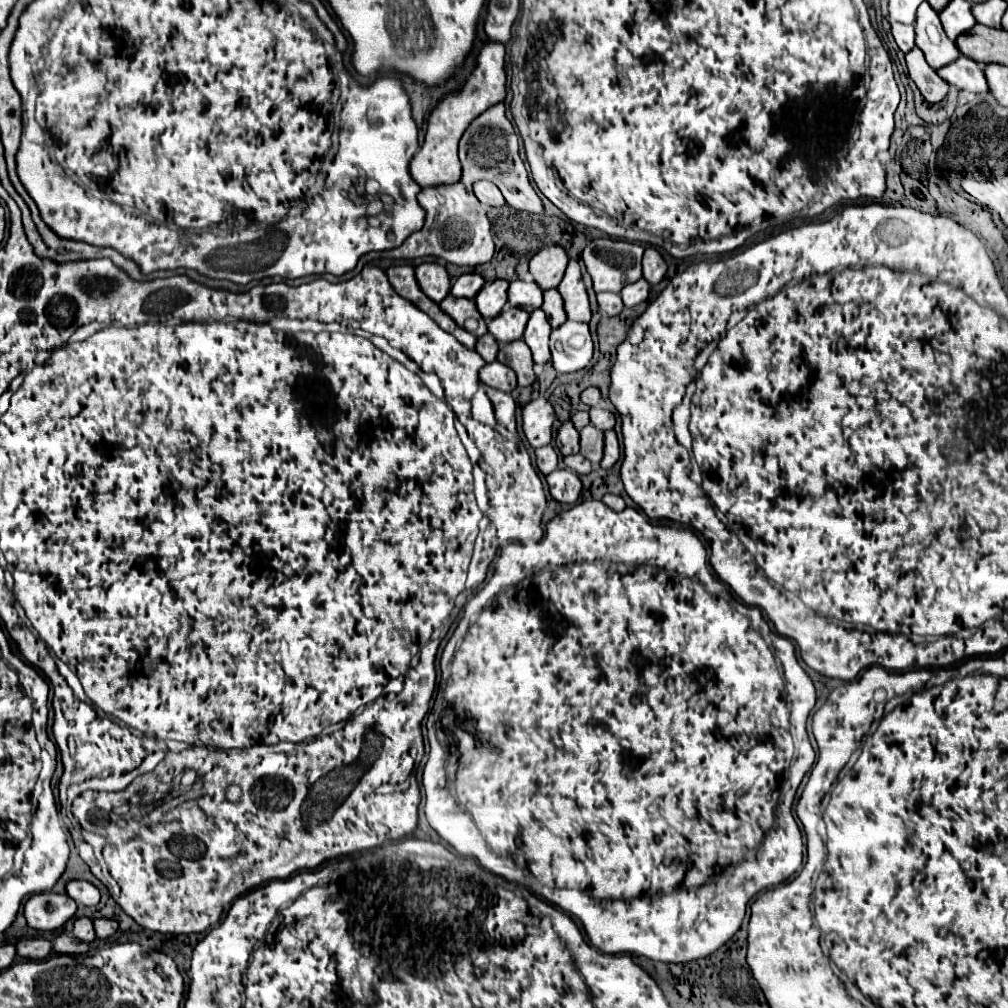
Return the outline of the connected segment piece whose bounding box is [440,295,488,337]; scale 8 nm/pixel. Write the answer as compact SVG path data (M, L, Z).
M448 295L442 303L440 303L440 307L442 307L442 311L444 313L448 313L460 327L464 325L464 321L468 319L468 317L474 317L474 319L478 319L478 329L474 331L474 335L476 337L480 337L480 335L484 335L488 329L486 329L486 323L484 323L484 319L482 319L482 315L478 313L478 309L476 309L476 303L472 301L472 299L456 299L456 297L452 297L452 295Z

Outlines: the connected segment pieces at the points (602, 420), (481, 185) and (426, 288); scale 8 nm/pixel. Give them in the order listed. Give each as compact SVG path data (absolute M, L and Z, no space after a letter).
M592 407L592 409L590 409L590 423L592 423L594 427L598 427L600 431L608 431L608 429L614 429L616 417L614 417L614 413L608 411L608 409Z
M478 181L474 185L474 193L480 199L480 203L484 203L488 207L504 207L506 205L506 199L500 193L500 189L490 181Z
M438 263L418 265L416 279L418 279L420 289L436 303L440 303L450 293L450 275L448 275L446 267L442 267Z

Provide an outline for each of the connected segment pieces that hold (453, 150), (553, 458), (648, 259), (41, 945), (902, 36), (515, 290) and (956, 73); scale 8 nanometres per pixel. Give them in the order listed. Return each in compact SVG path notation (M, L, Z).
M486 43L480 49L478 65L472 73L472 77L464 83L462 91L448 95L430 115L428 131L424 145L418 149L418 153L410 161L410 175L412 179L424 189L424 187L436 187L436 185L454 185L460 181L462 175L462 163L458 157L458 143L478 115L482 115L488 107L502 103L506 99L506 69L504 69L504 45L502 43Z
M552 445L536 449L536 465L544 475L550 475L558 467L558 455Z
M648 247L646 253L644 253L644 261L642 261L642 273L644 273L644 279L650 283L650 285L656 285L662 281L662 277L666 275L666 261L664 257L654 249L654 247Z
M22 939L16 943L18 955L28 957L28 959L46 959L52 955L52 941L48 939Z
M892 23L892 35L894 35L894 41L896 45L908 53L916 47L916 31L914 31L914 25L904 25L904 23Z
M512 281L508 287L508 303L530 313L542 305L542 289L534 281Z
M960 55L960 59L956 63L950 63L948 67L938 69L936 73L950 85L956 85L964 91L988 93L988 81L984 77L984 69L966 55Z

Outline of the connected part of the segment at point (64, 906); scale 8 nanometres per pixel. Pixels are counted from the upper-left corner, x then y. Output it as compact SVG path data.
M44 893L44 895L32 895L24 905L24 915L30 927L52 931L62 927L68 919L74 917L78 905L68 895L56 895L56 893Z

